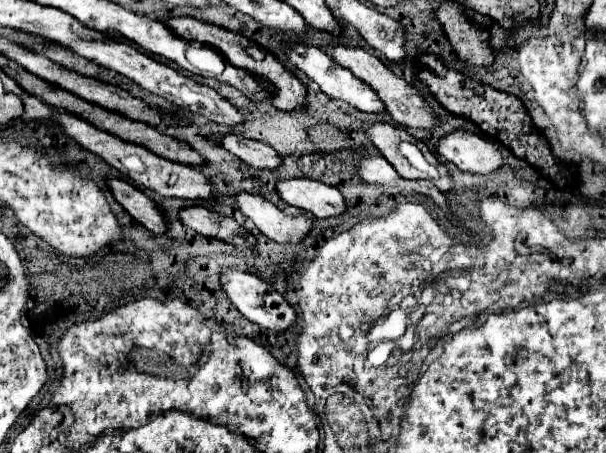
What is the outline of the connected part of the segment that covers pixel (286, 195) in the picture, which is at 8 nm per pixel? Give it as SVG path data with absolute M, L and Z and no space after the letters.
M307 177L279 179L275 189L285 203L309 211L317 219L333 217L345 211L345 201L337 187L325 185L321 181L313 181Z

